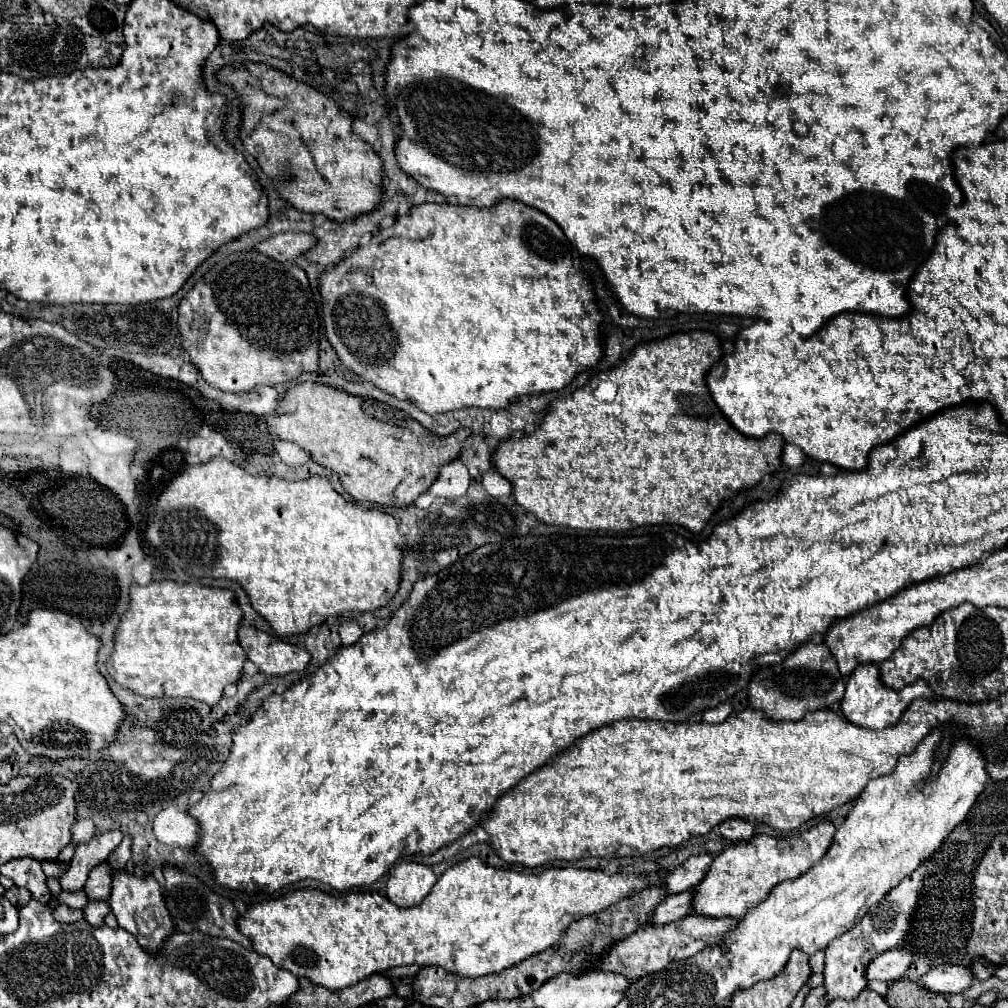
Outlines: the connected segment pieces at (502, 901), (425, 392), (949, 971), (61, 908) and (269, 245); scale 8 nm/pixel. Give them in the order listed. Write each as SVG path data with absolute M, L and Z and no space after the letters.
M469 858L465 862L459 862L455 866L451 866L431 888L429 896L423 898L423 902L419 906L411 906L411 908L401 908L395 906L387 896L379 894L379 892L353 892L353 894L345 894L345 896L331 896L325 894L321 890L295 890L282 895L279 898L265 900L260 903L253 904L247 908L247 912L243 916L237 918L237 928L243 936L247 936L253 942L253 950L261 956L267 956L273 960L273 964L277 968L283 968L287 972L291 972L293 976L305 976L309 980L313 980L319 986L325 986L329 990L343 990L349 986L355 986L359 980L377 974L377 972L385 972L391 970L395 966L407 966L407 964L417 964L417 966L441 966L449 972L457 972L461 976L469 976L469 978L477 978L483 974L491 974L491 972L501 972L507 966L517 964L519 960L543 952L545 948L555 946L561 936L565 934L565 930L575 922L581 920L589 914L597 914L613 904L617 904L621 898L627 898L639 890L647 888L647 880L643 876L631 876L631 874L605 874L599 870L579 870L579 868L549 868L543 870L541 874L523 874L523 872L515 872L515 870L497 870L493 866L487 866L485 862L481 862L479 858Z
M503 198L489 208L469 208L457 204L419 204L413 206L407 216L397 216L393 226L381 228L377 234L373 234L369 246L359 246L357 250L353 250L351 256L343 258L335 264L335 268L325 270L319 276L321 298L329 304L333 302L333 332L331 336L327 336L327 342L333 346L339 360L349 370L357 372L361 378L369 380L383 392L415 404L427 414L441 414L467 406L505 408L511 400L531 392L561 390L573 380L577 372L595 366L603 354L603 344L599 336L601 314L597 310L587 274L575 268L573 260L575 252L569 240L563 236L561 228L543 212L521 202Z
M939 964L921 978L921 984L939 994L961 994L975 984L975 976L967 966Z
M59 904L59 906L55 908L53 916L55 916L55 920L59 920L59 922L77 922L77 920L83 918L83 910L73 910L73 908L65 906L65 904Z
M285 232L285 234L271 236L263 242L257 242L255 250L273 260L285 262L285 260L295 260L299 254L307 252L311 246L315 246L315 238L311 234Z

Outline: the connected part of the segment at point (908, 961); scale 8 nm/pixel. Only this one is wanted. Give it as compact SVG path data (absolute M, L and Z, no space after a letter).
M897 948L891 952L885 952L883 956L877 956L869 968L867 968L867 978L869 980L881 980L881 982L893 982L899 980L907 974L909 966L913 964L915 954L905 950L905 948Z

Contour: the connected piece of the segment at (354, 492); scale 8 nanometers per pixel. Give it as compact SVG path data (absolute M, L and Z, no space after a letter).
M299 382L289 388L285 396L279 400L273 414L275 414L275 436L279 440L289 440L299 444L303 450L311 454L311 458L317 464L339 474L341 484L357 502L371 502L371 504L383 504L383 506L413 504L413 500L419 494L429 490L429 486L437 476L437 470L459 456L463 442L469 438L467 428L457 430L451 436L439 438L431 434L415 418L407 416L405 412L385 402L377 402L365 396L355 396L345 390L333 388L329 384L319 384L319 382Z

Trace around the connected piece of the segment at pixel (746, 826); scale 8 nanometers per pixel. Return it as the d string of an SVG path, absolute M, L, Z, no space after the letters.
M731 818L719 824L719 830L723 834L723 838L731 840L731 842L741 842L753 836L753 824L749 820L741 820L741 818Z

